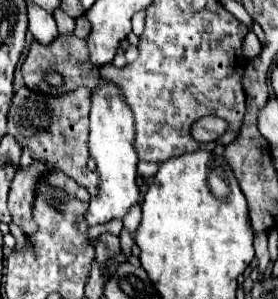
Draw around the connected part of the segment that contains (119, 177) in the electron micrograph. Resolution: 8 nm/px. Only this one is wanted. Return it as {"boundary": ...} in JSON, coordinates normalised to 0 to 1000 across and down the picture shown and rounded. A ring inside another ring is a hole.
{"boundary":[[[374,271],[331,304],[324,358],[324,525],[353,552],[360,579],[360,645],[317,686],[302,732],[317,753],[388,746],[417,726],[446,726],[460,699],[504,672],[504,639],[489,619],[489,552],[496,512],[482,498],[482,378],[446,338],[432,298],[403,271]]]}

